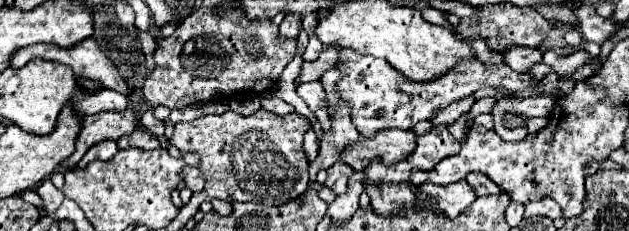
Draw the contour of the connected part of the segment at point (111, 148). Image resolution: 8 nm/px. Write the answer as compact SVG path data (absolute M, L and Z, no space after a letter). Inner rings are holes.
M98 142L98 146L92 146L84 156L82 160L78 162L77 169L84 169L88 166L88 162L92 160L108 160L110 156L114 156L118 150L118 144L116 142Z

